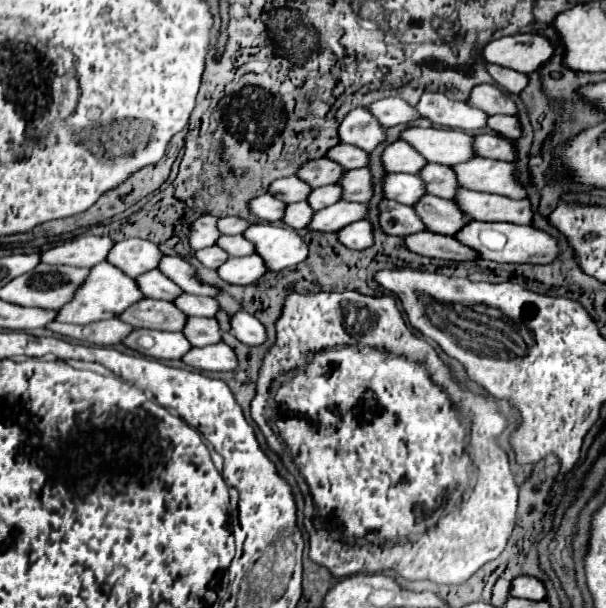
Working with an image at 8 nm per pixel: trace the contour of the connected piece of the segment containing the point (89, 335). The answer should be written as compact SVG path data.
M110 318L110 320L102 320L102 322L92 322L92 324L86 324L86 326L50 322L48 328L50 328L52 332L62 334L62 336L96 344L93 348L114 348L114 350L118 350L118 352L122 350L122 354L130 354L130 356L138 356L139 354L124 346L124 338L130 336L130 332L132 332L134 328L132 328L130 324L126 324L126 322L122 322L120 318Z

